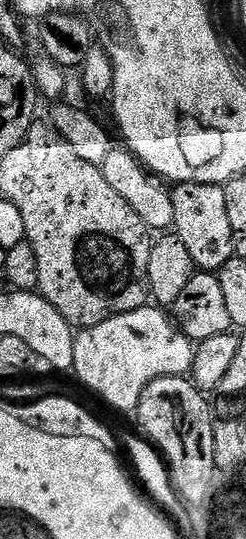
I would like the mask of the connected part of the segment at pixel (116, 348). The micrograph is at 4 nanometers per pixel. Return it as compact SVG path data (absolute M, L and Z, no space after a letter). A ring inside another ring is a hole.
M154 305L79 330L74 343L73 374L78 374L84 386L91 387L108 406L118 411L137 412L140 397L149 383L169 375L185 376L194 364L195 344L182 334L165 310Z

